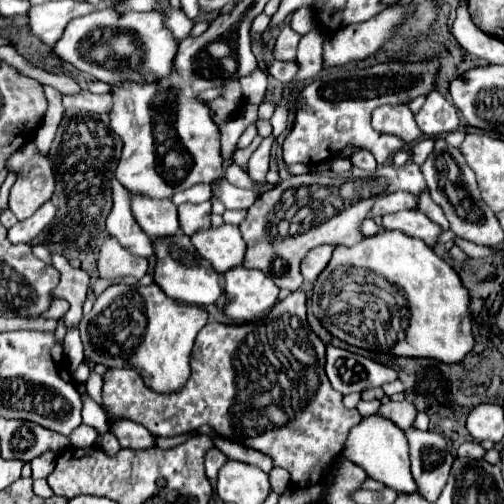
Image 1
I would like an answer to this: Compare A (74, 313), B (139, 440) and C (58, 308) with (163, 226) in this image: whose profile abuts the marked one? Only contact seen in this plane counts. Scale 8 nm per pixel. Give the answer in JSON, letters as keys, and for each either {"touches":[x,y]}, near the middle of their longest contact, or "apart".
{"A":"apart","B":"apart","C":"apart"}

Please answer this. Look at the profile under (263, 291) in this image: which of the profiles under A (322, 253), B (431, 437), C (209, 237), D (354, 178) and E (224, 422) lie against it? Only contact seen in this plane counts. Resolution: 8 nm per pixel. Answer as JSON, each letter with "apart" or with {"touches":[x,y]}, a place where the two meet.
{"A":"apart","B":"apart","C":{"touches":[232,268]},"D":{"touches":[263,273]},"E":{"touches":[257,318]}}

